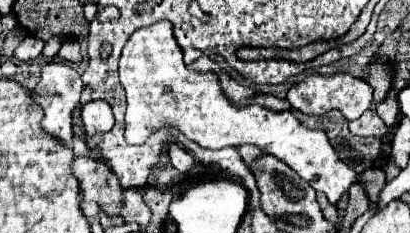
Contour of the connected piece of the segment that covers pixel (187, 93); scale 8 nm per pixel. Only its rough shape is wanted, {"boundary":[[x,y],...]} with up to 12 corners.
{"boundary":[[167,21],[121,53],[125,137],[251,143],[331,203],[359,179],[291,111],[235,107]]}

